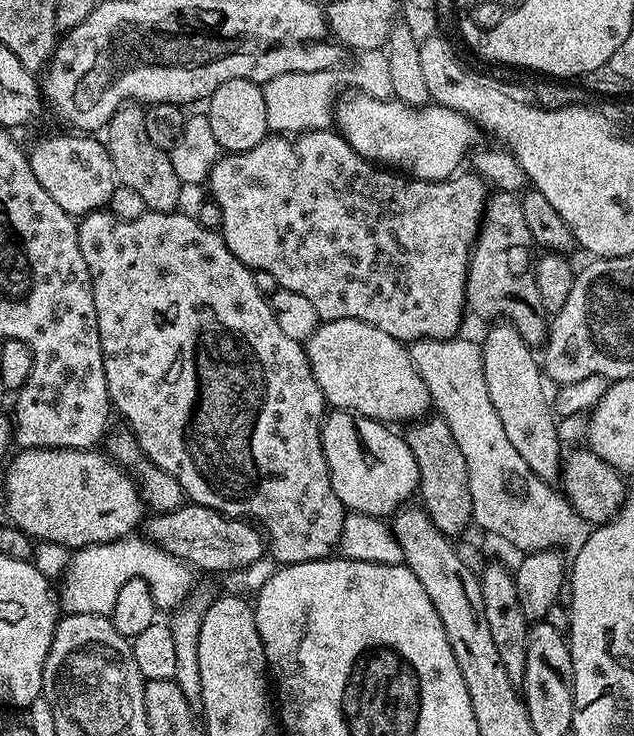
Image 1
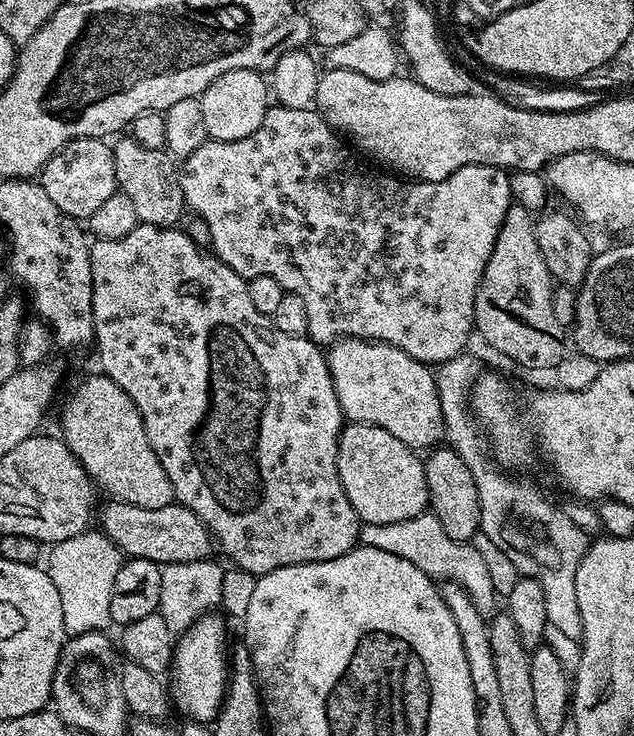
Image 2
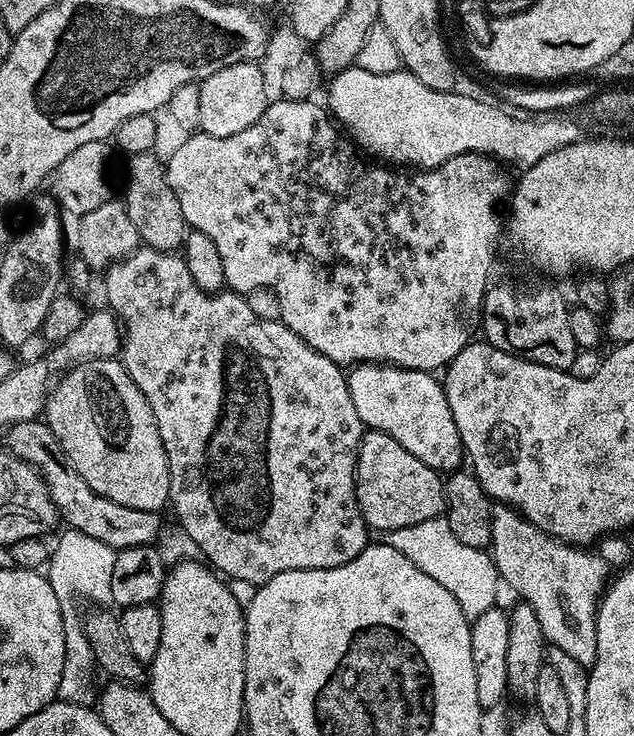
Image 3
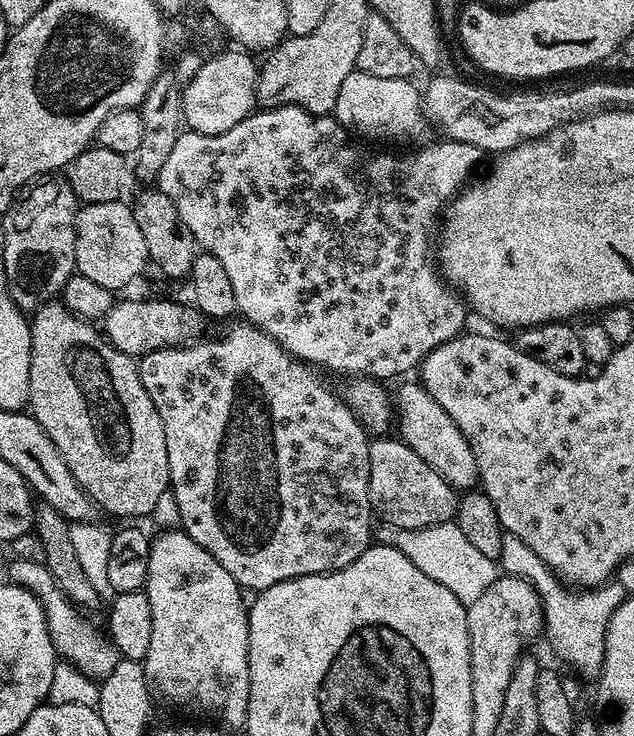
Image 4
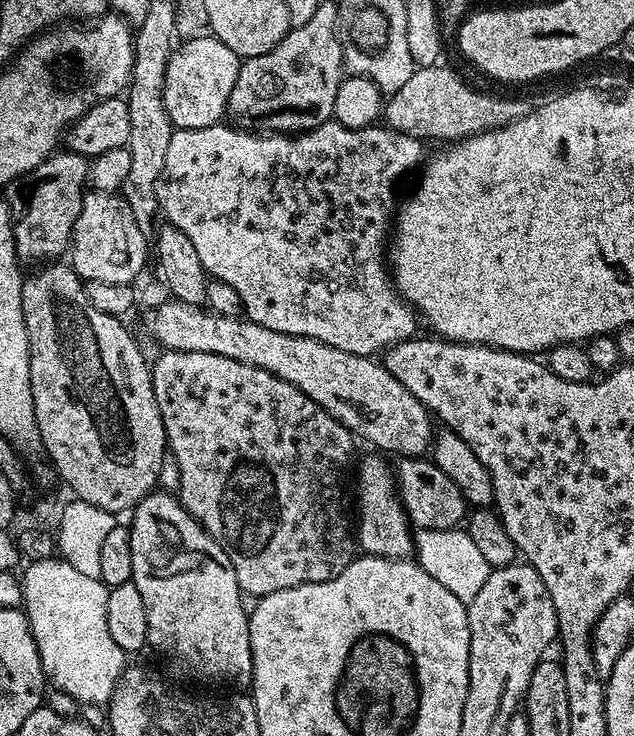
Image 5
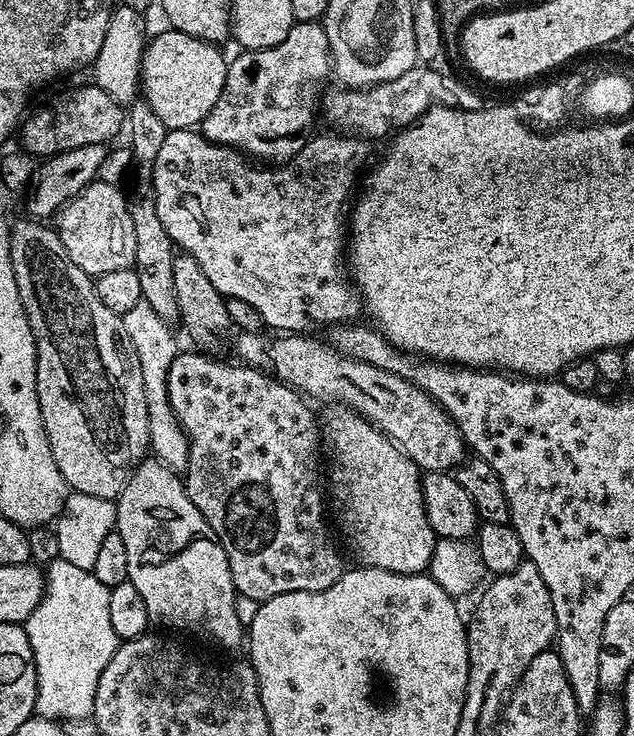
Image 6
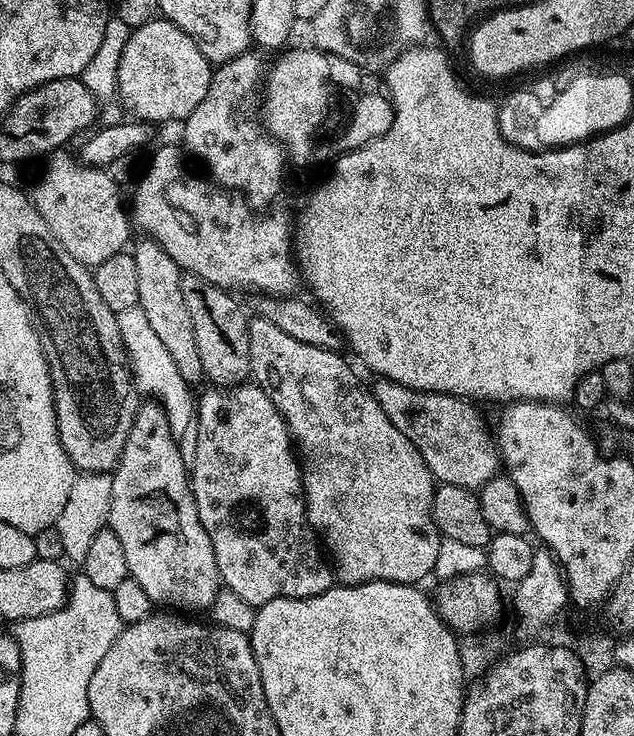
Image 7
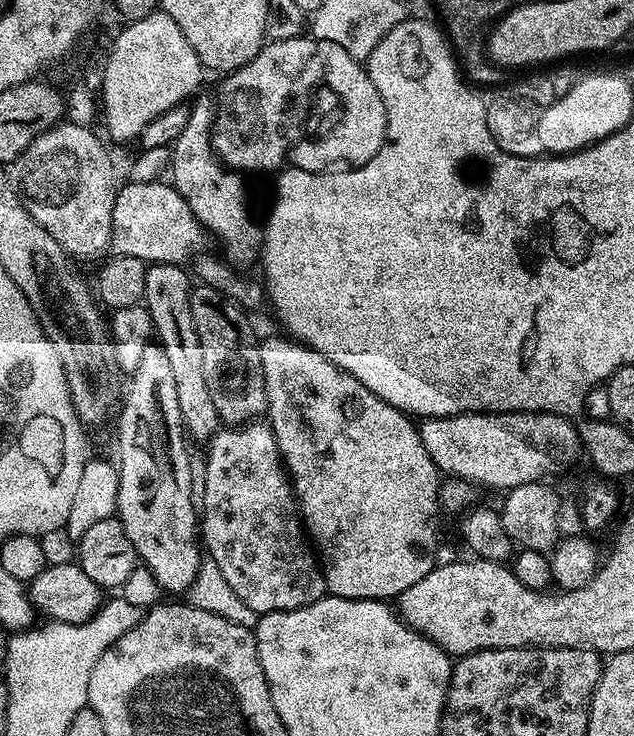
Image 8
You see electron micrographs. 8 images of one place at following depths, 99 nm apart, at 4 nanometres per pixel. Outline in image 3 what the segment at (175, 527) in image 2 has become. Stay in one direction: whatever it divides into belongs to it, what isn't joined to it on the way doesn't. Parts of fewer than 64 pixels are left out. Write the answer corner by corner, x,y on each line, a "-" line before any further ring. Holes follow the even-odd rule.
43,419
18,422
7,429
7,447
20,460
34,465
40,477
50,490
50,498
54,502
61,521
65,520
68,528
87,534
90,538
98,538
98,542
106,542
106,546
114,549
130,546
155,545
162,533
160,512
150,510
130,510
130,506
118,506
118,502
110,502
110,498
102,498
102,494
94,494
90,486
86,486
86,478
74,470
66,450
54,438
54,430

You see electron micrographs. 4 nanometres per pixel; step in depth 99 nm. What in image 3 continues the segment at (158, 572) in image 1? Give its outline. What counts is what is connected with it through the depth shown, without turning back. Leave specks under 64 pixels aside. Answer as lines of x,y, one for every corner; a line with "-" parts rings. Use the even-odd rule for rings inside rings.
68,528
57,538
51,549
46,575
54,594
58,594
60,609
64,615
64,633
66,634
66,658
62,670
59,699
68,704
91,705
97,699
98,688
92,683
98,677
96,659
86,642
80,599
89,600
92,606
108,606
112,604
110,594
110,574
114,574
114,558
117,549
106,546
106,542
98,542
98,538
90,538
78,530

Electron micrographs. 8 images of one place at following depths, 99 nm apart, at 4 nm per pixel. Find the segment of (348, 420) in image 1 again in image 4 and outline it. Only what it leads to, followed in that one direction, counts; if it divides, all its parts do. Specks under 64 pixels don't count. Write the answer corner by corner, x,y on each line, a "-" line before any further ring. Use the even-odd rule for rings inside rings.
376,438
370,443
370,482
368,483
368,493
372,503
373,513
380,516
392,528
405,528
408,534
414,534
418,529
426,526
438,526
447,524
456,519
456,502
458,499
457,489
450,487
410,446
406,446
403,440
393,438
393,440
384,440
388,438

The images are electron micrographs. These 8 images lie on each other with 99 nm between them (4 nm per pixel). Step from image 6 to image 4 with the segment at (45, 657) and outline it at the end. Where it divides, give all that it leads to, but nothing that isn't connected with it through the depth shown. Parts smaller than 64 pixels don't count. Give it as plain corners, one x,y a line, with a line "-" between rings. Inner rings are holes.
13,559
11,563
12,565
8,568
7,579
13,584
20,585
21,588
29,588
39,598
40,603
44,605
50,638
54,642
57,653
67,663
73,664
79,672
86,674
94,682
101,682
107,678
122,659
107,635
101,629
99,632
88,621
91,619
67,599
63,590
58,587
51,576
51,572
47,569
45,563
22,562
18,559

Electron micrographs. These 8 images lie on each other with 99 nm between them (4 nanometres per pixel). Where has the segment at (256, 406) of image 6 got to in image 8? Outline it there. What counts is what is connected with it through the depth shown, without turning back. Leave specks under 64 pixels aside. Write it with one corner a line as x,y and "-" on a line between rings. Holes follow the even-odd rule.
249,422
239,426
224,426
212,436
211,440
207,441
206,448
208,448
208,461
204,464
204,504
202,500
202,515
198,520
202,535
202,544
206,549
207,555
208,552
212,555
209,556
211,563
216,564
218,570
222,570
222,578
226,578
226,582
230,582
234,594
238,594
238,598
242,598
242,602
246,602
246,606
250,606
250,610
254,610
258,614
298,610
302,606
310,606
314,602
324,599
326,595
324,570
318,563
317,553
314,551
313,545
306,535
300,509
296,502
296,494
292,491
292,481
285,469
280,454
280,447
271,427
264,422

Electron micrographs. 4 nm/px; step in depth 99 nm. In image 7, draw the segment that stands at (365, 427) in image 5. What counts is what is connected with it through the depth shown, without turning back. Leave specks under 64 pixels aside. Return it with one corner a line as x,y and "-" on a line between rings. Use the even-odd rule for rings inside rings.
383,378
371,385
372,397
386,412
386,418
414,442
418,454
440,484
478,490
501,471
502,461
496,450
493,429
480,417
475,403
463,396
447,396
441,392
419,392

